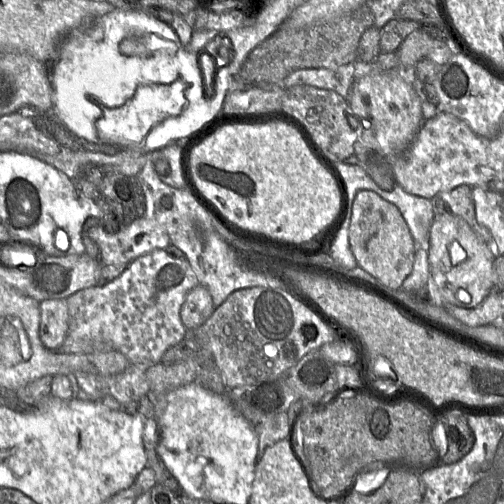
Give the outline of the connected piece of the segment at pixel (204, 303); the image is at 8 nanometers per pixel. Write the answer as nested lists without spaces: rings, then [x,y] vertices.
[[[199,285],[186,295],[180,309],[180,318],[186,330],[198,328],[215,309],[209,291]]]

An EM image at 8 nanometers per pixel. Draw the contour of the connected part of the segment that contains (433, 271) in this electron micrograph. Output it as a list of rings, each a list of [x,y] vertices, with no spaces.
[[[436,214],[429,231],[428,258],[430,276],[441,295],[451,304],[473,308],[494,289],[493,263],[496,251],[484,242],[462,218]]]

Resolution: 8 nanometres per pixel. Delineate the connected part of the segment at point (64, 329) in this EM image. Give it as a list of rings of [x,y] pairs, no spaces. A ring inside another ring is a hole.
[[[44,300],[39,305],[39,337],[51,351],[61,350],[69,330],[69,308],[66,300]]]

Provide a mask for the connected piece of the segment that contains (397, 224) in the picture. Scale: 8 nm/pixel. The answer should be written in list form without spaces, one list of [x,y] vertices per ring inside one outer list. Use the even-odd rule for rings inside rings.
[[[359,191],[353,200],[348,235],[358,266],[386,288],[400,289],[412,271],[416,248],[398,208],[375,192]]]

